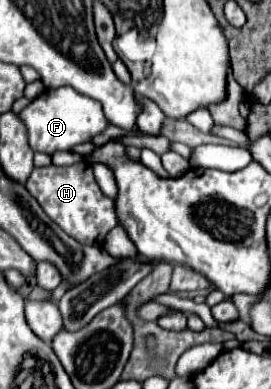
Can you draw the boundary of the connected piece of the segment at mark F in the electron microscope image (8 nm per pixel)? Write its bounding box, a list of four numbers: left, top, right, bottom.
[18,86,108,154]

